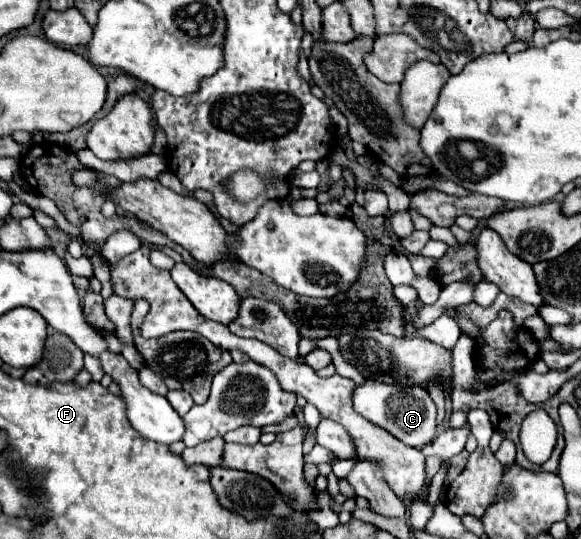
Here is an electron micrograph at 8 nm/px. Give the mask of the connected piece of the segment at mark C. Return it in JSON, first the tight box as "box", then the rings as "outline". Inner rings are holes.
{"box":[353,380,437,448],"outline":[[[365,380],[363,384],[357,384],[353,390],[353,408],[357,414],[367,418],[369,422],[377,424],[379,428],[385,428],[391,432],[395,438],[399,438],[403,444],[413,446],[413,448],[423,448],[429,444],[437,432],[437,406],[433,398],[429,396],[427,388],[423,386],[411,386],[403,382],[381,382],[381,380]]]}

